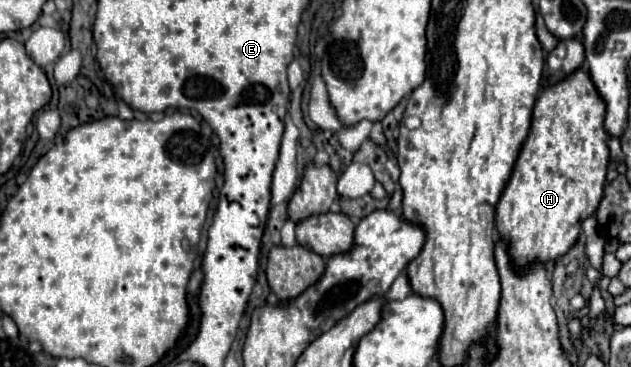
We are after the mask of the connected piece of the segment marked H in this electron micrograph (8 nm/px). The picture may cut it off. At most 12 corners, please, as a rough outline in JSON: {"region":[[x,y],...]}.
{"region":[[583,68],[541,90],[495,214],[519,268],[597,210],[605,102]]}

